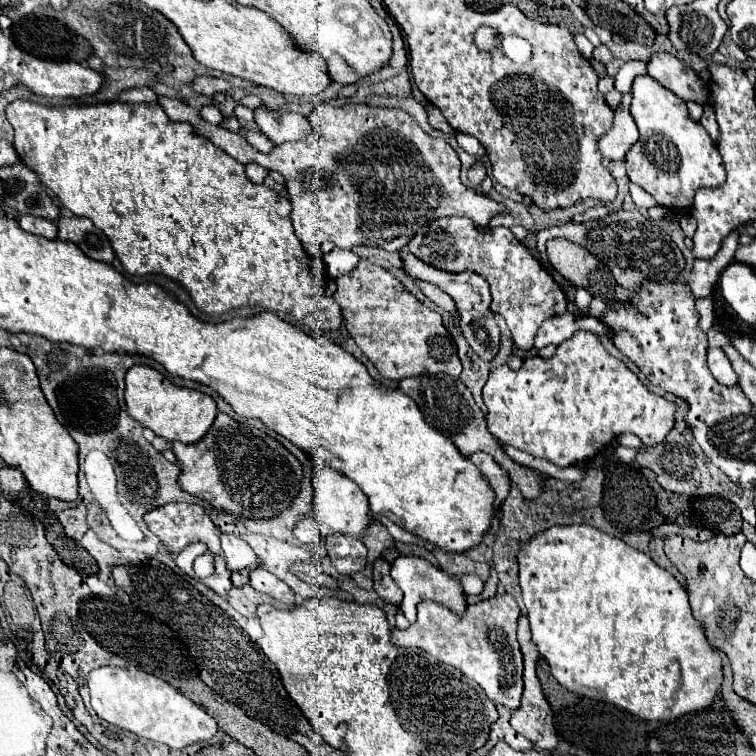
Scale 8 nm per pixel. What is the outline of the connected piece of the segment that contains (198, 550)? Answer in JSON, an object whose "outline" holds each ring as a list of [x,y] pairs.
{"outline":[[[190,543],[188,547],[184,547],[184,549],[178,553],[176,563],[178,563],[178,567],[180,567],[182,571],[186,571],[190,577],[194,577],[192,561],[194,561],[196,555],[202,555],[202,553],[206,553],[206,551],[208,551],[208,547],[206,547],[204,543]]]}

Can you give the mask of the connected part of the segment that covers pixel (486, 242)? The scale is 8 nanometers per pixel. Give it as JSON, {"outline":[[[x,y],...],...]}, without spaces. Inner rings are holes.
{"outline":[[[436,219],[436,221],[428,223],[428,227],[424,227],[420,233],[414,235],[414,239],[408,243],[408,249],[410,249],[410,253],[414,253],[424,263],[430,263],[438,269],[444,269],[444,271],[468,269],[468,271],[482,275],[490,283],[490,291],[492,291],[490,309],[492,309],[492,313],[498,313],[504,317],[508,329],[512,331],[514,343],[524,351],[534,349],[534,337],[546,319],[566,313],[568,301],[566,301],[566,295],[560,289],[560,285],[540,265],[540,261],[528,253],[528,249],[514,237],[514,233],[508,227],[498,227],[496,235],[494,235],[492,231],[480,231],[470,219]]]}

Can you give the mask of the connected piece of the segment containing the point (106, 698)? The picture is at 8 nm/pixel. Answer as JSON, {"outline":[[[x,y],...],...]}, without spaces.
{"outline":[[[100,667],[88,675],[90,703],[96,715],[124,731],[130,731],[138,737],[164,743],[174,749],[188,747],[198,741],[208,741],[216,735],[216,721],[196,703],[186,699],[178,689],[166,681],[150,675],[142,669],[116,669]]]}

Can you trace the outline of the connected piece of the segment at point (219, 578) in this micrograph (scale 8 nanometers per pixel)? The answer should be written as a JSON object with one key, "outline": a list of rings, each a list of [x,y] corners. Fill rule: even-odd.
{"outline":[[[216,557],[216,571],[212,577],[208,579],[198,579],[202,581],[206,587],[210,587],[214,593],[218,593],[220,597],[226,597],[228,591],[232,589],[232,581],[230,581],[230,571],[226,569],[226,561],[224,557]]]}

